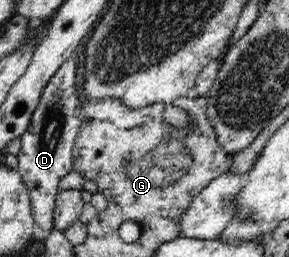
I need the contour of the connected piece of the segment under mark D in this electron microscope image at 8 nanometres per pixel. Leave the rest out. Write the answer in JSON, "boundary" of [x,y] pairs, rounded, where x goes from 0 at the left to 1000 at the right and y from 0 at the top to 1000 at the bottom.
{"boundary":[[[239,226],[225,249],[215,249],[201,276],[173,304],[173,315],[149,346],[145,374],[138,374],[135,412],[121,424],[111,467],[104,467],[104,494],[90,514],[69,529],[73,576],[55,603],[62,623],[59,665],[83,704],[90,735],[104,747],[107,774],[107,829],[125,872],[145,895],[176,895],[183,887],[190,774],[197,763],[201,716],[218,685],[228,685],[253,661],[253,560],[256,541],[266,537],[273,502],[284,490],[284,416],[287,397],[277,397],[270,350],[263,350],[263,300],[270,280],[266,226]]]}

